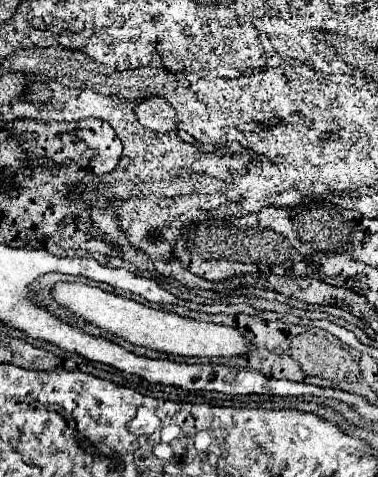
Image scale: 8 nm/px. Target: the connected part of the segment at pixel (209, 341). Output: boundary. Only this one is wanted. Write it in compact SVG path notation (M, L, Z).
M57 283L53 291L53 299L73 311L75 315L83 317L85 321L111 331L133 345L143 345L155 351L181 355L181 357L237 357L247 355L253 349L253 343L243 337L237 329L197 319L187 319L177 313L153 309L149 305L137 303L127 297L119 297L107 293L99 287L81 285L81 283Z

